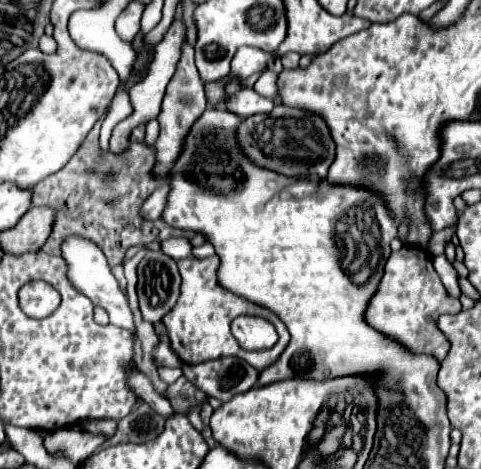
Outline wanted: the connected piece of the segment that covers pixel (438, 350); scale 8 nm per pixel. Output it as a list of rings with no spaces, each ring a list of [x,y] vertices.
[[[404,244],[398,251],[392,252],[386,262],[380,289],[368,309],[368,323],[390,337],[396,337],[400,343],[408,343],[408,349],[420,349],[420,353],[430,353],[442,361],[448,353],[448,339],[436,323],[442,313],[458,311],[460,301],[448,295],[434,271],[431,256],[422,249]]]

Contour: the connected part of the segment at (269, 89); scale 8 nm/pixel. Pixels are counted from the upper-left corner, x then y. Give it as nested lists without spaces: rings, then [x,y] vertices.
[[[266,69],[260,79],[254,83],[254,91],[258,91],[260,95],[268,97],[268,99],[278,99],[278,89],[276,89],[276,79],[278,79],[278,73]]]

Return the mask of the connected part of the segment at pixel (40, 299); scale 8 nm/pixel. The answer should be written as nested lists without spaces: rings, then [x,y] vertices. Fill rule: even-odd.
[[[42,280],[32,281],[22,286],[18,297],[22,311],[35,319],[52,315],[60,305],[60,293]]]

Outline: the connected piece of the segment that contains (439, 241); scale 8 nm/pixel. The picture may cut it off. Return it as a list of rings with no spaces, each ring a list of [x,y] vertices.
[[[444,229],[444,231],[438,231],[430,237],[430,243],[428,243],[428,249],[432,255],[440,255],[444,253],[444,245],[446,241],[454,235],[454,229]]]

